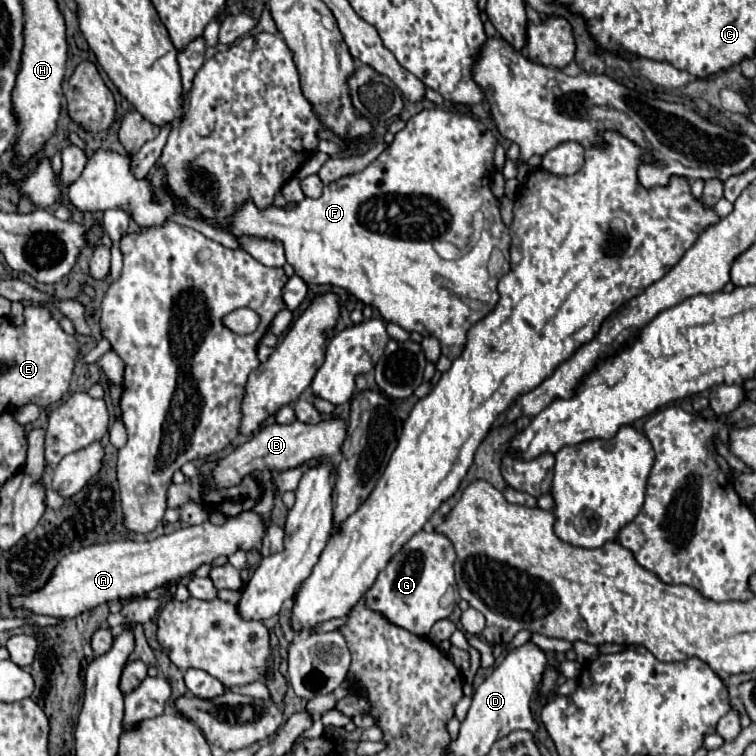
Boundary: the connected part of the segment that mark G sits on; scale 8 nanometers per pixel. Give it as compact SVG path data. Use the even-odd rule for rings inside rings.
M418 531L402 549L390 559L386 569L380 571L374 585L366 591L366 603L370 609L380 611L390 623L408 629L414 635L426 637L438 619L452 613L460 601L456 579L454 579L454 545L452 541L434 531Z

